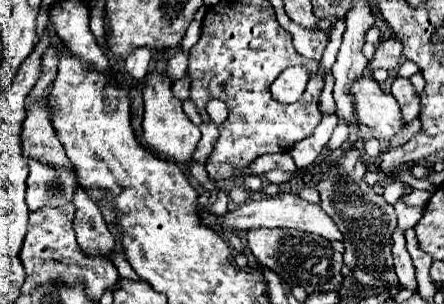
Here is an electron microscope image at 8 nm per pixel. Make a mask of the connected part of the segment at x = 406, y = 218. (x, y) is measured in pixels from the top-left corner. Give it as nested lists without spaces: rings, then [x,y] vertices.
[[[407,185],[403,195],[400,197],[400,201],[394,205],[396,215],[398,215],[398,227],[400,227],[402,231],[406,231],[408,227],[416,225],[416,223],[420,221],[422,213],[424,213],[424,207],[408,207],[408,205],[404,205],[403,197],[411,191],[412,188]]]

